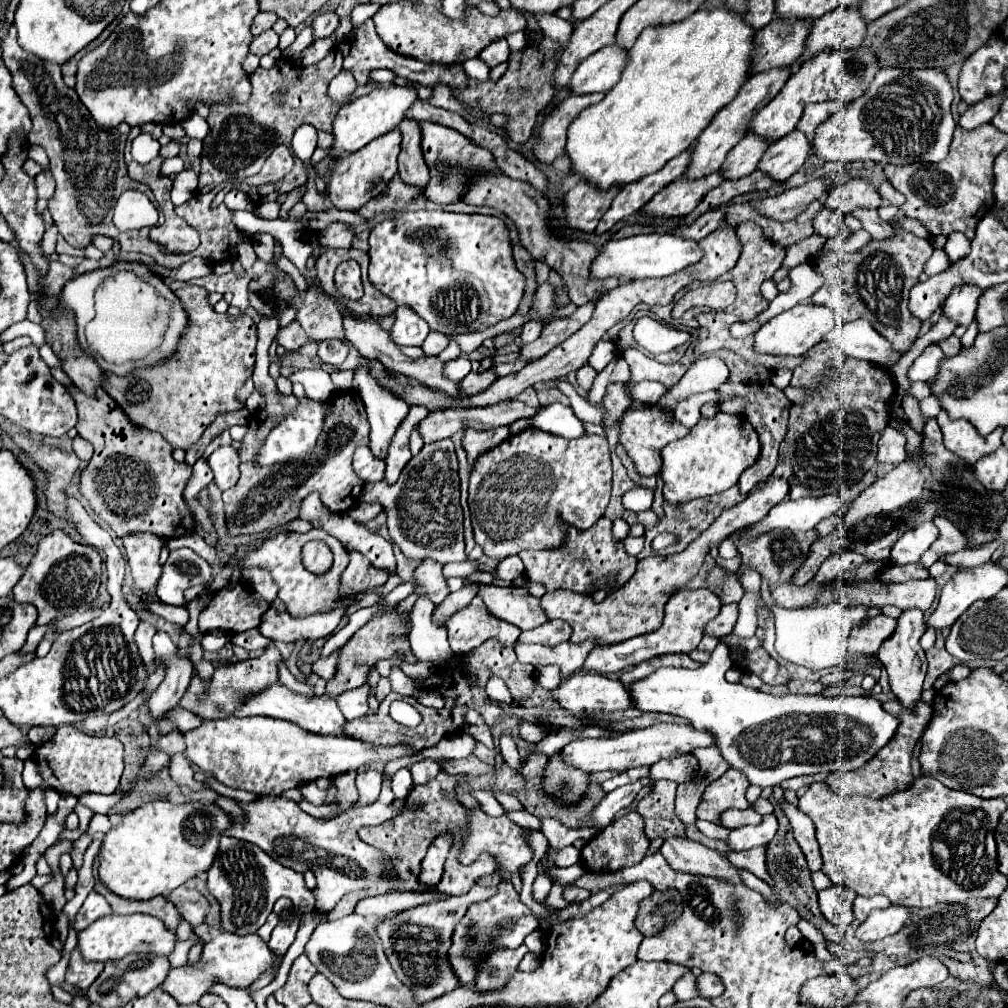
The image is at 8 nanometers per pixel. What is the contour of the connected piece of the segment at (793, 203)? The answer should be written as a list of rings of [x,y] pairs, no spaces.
[[[832,177],[814,179],[814,181],[808,181],[800,187],[786,189],[780,195],[752,199],[752,201],[748,201],[748,205],[752,205],[752,209],[760,211],[764,217],[768,217],[772,221],[784,223],[784,221],[796,219],[812,201],[820,199],[830,181],[832,181]]]

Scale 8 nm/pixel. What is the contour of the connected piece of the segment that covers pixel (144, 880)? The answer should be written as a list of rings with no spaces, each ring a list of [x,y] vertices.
[[[156,797],[154,801],[126,813],[124,821],[104,835],[104,843],[98,855],[100,879],[104,885],[108,885],[110,891],[126,899],[150,899],[156,895],[170,895],[170,891],[180,887],[184,881],[212,867],[218,853],[220,837],[230,823],[232,823],[230,815],[216,803],[204,803],[204,801],[172,803],[170,799]]]

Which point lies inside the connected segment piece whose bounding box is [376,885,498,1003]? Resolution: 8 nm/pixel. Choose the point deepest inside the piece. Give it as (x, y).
(416, 941)

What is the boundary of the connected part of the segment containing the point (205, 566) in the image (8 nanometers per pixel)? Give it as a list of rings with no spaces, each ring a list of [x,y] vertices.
[[[176,549],[164,565],[164,575],[160,577],[156,595],[162,603],[184,605],[184,591],[190,585],[210,585],[212,579],[214,571],[206,559],[196,555],[192,549]]]

